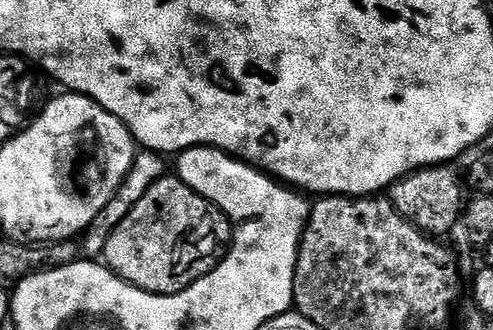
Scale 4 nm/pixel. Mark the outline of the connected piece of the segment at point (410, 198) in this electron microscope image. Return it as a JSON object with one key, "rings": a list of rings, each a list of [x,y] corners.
{"rings":[[[451,164],[429,165],[427,169],[418,169],[414,173],[395,181],[390,190],[390,200],[408,222],[418,227],[433,239],[440,239],[451,234],[455,225],[461,224],[466,204],[464,197],[465,182],[460,173]]]}

